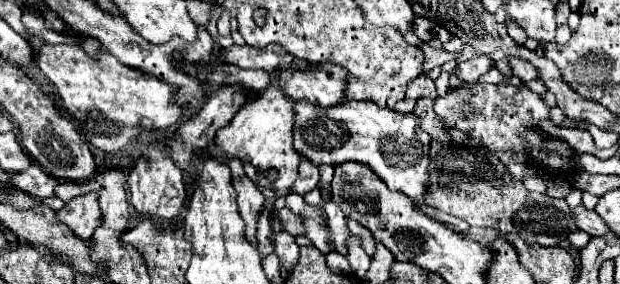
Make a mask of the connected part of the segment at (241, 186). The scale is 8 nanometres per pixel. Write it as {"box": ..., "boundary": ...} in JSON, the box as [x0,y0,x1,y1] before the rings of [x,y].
{"box":[217,156,265,248],"boundary":[[[217,156],[217,160],[227,162],[231,168],[231,176],[233,176],[233,186],[237,190],[237,204],[239,204],[239,214],[245,220],[245,238],[251,242],[253,248],[259,248],[259,240],[257,240],[257,224],[259,218],[263,214],[263,204],[265,204],[265,196],[255,188],[255,184],[247,178],[247,174],[243,172],[243,164],[239,158],[223,158]]]}

